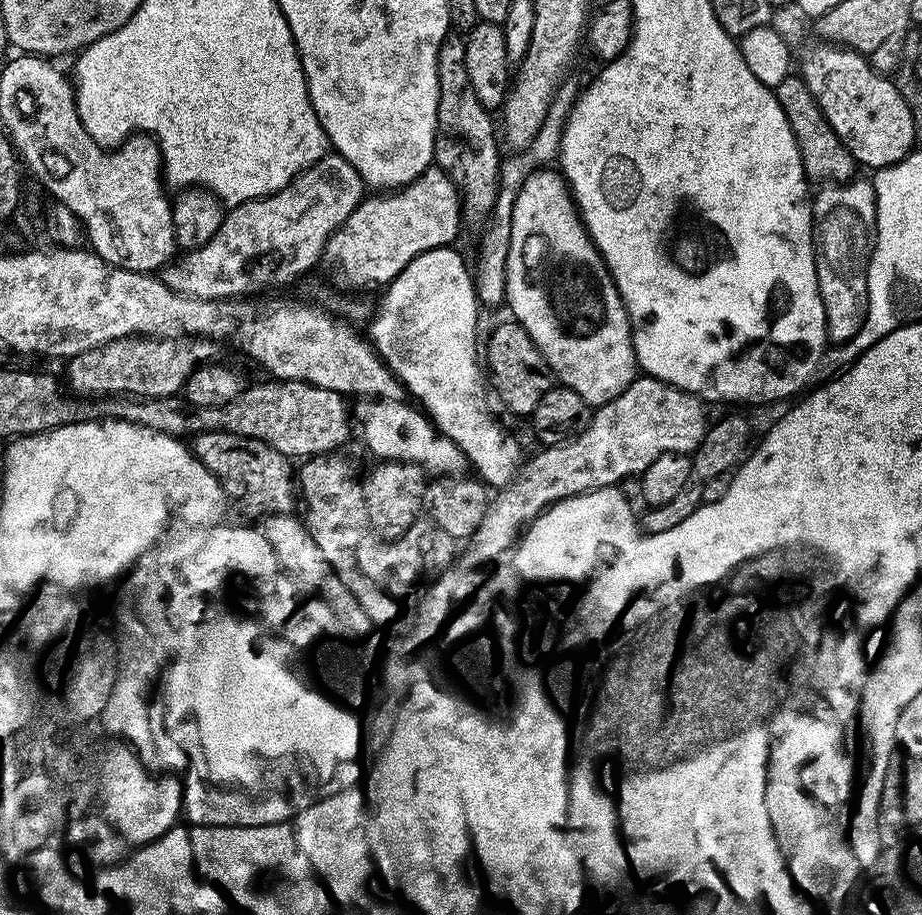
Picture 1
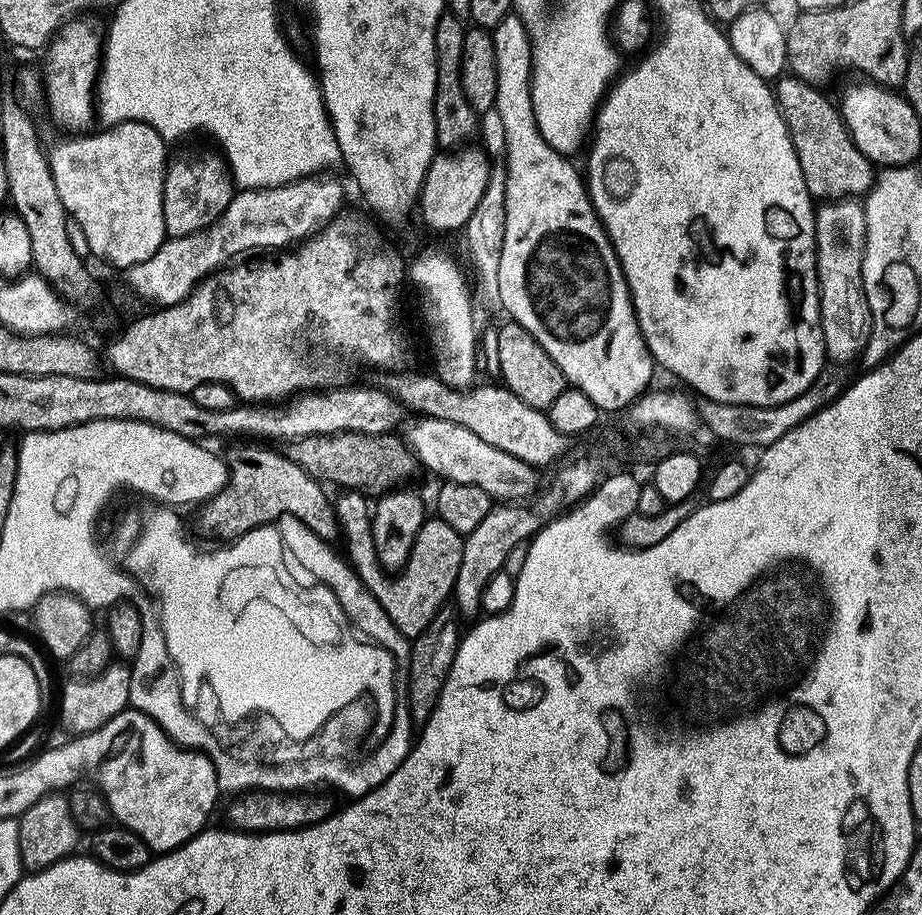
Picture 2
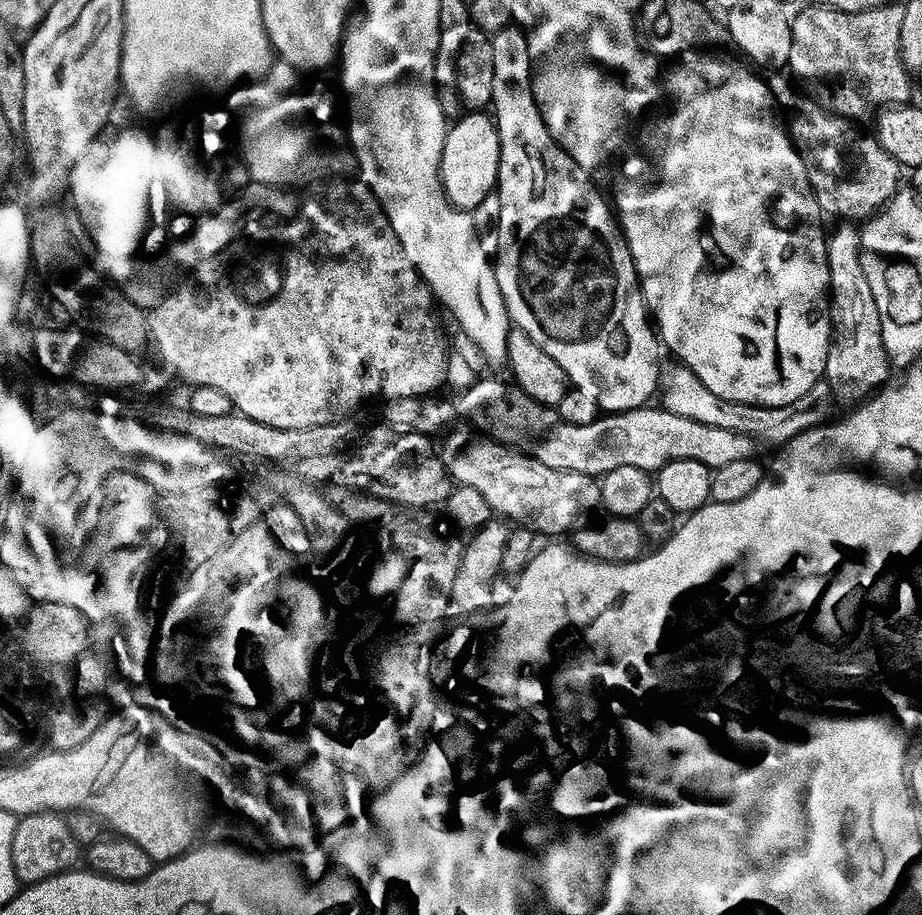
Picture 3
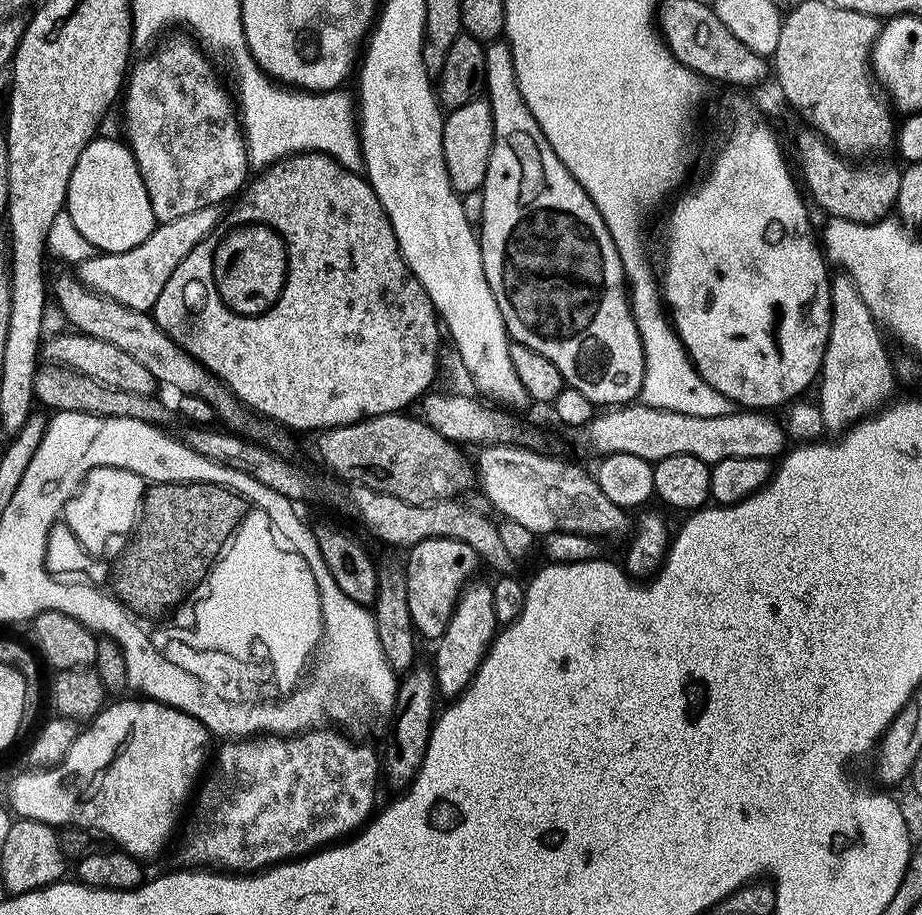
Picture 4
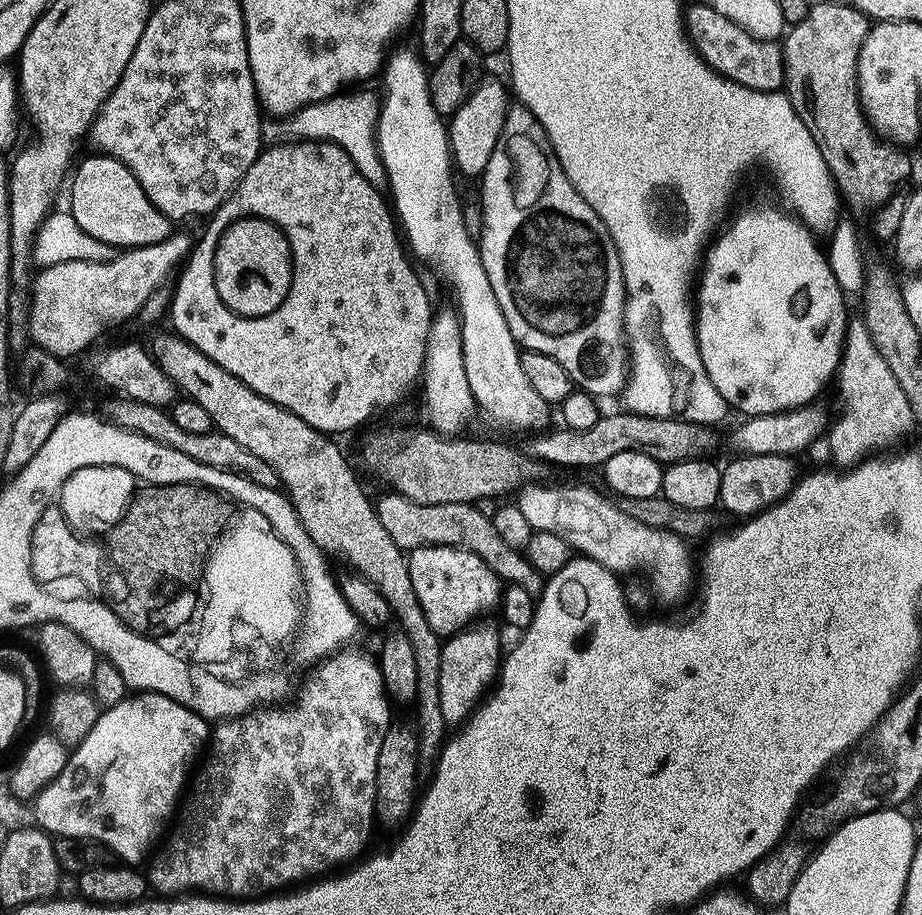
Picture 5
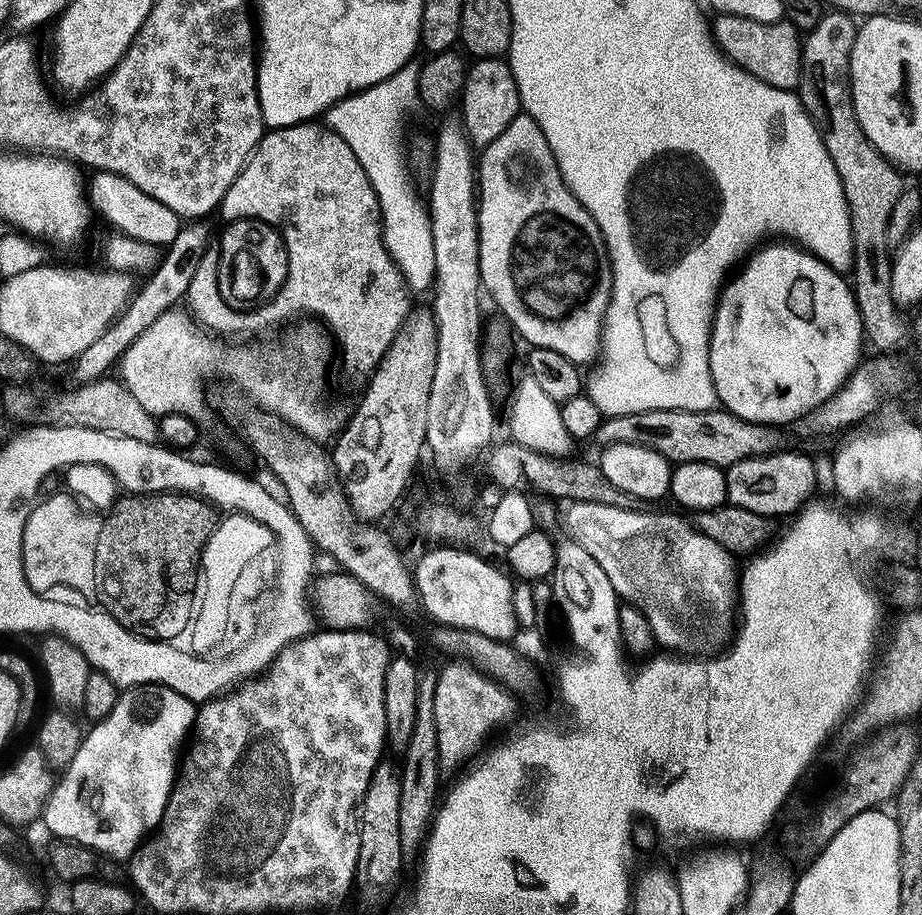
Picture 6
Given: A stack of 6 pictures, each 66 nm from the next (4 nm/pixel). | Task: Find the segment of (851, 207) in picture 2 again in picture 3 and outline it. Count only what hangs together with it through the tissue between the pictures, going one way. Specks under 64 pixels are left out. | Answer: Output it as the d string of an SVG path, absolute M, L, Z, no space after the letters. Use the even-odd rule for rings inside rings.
M844 222L840 226L830 232L826 240L832 337L828 343L823 379L835 399L837 396L852 406L889 379L890 361L882 342L878 307L871 294L868 275L860 262L860 234L851 223Z

